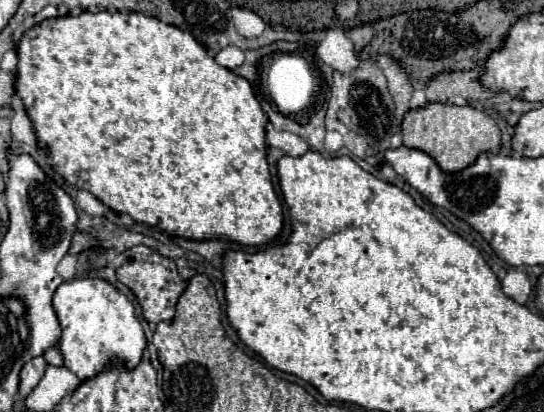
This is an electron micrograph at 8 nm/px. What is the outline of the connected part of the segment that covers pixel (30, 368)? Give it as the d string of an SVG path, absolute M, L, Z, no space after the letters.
M36 356L24 364L24 368L20 370L20 390L18 390L20 396L28 396L36 388L36 384L44 374L44 368L46 360L42 356Z

